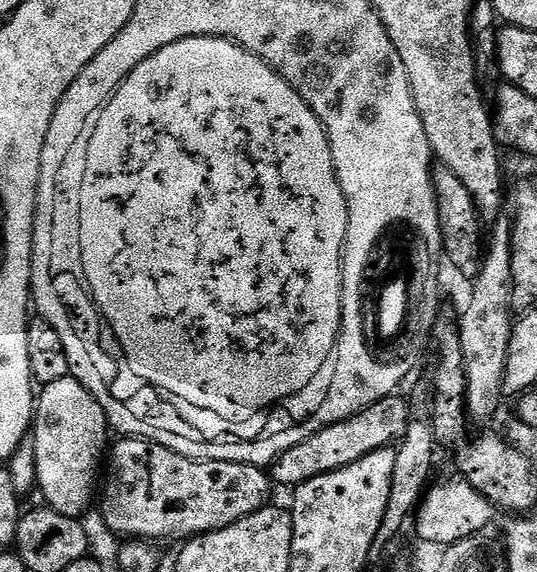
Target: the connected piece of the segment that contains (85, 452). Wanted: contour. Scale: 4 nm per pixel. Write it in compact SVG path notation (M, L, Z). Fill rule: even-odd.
M72 375L39 389L30 436L36 439L36 484L48 508L60 515L83 517L98 488L98 473L110 444L108 434L110 427L104 405Z

